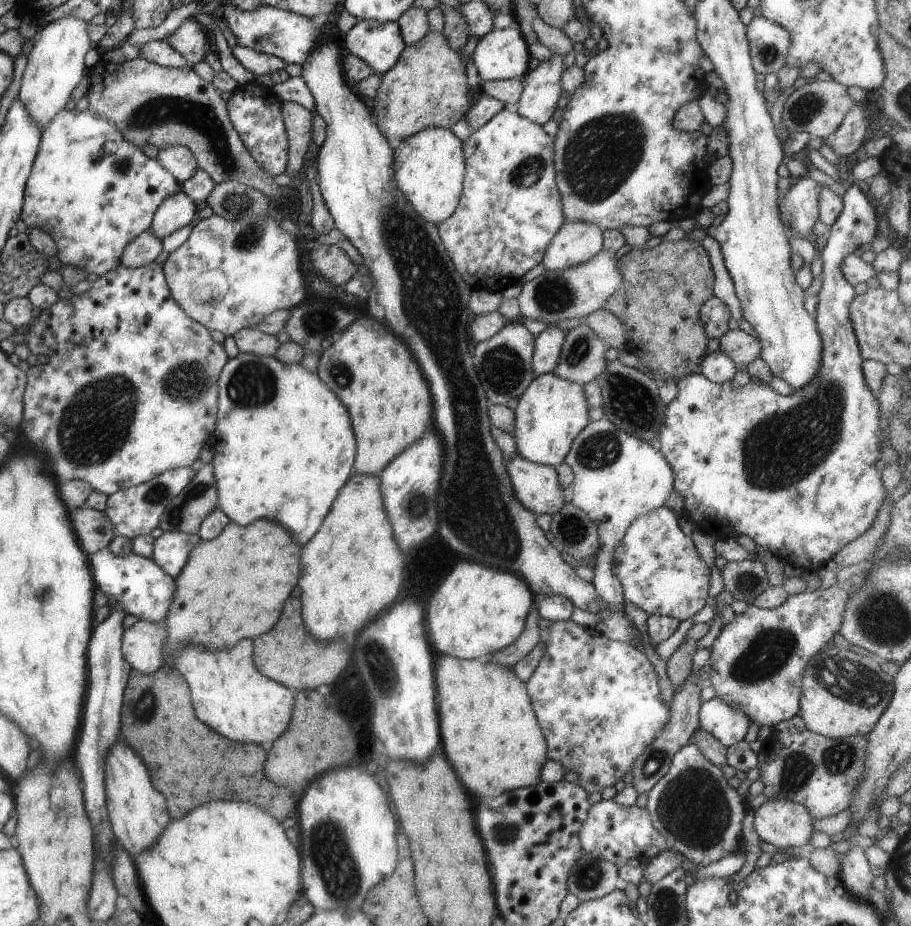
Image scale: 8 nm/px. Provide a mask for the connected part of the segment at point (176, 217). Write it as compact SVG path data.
M182 189L162 201L156 209L152 230L163 239L175 230L190 224L196 214L196 203Z

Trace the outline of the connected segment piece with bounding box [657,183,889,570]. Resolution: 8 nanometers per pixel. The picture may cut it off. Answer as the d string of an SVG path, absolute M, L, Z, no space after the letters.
M858 183L852 185L846 191L843 195L842 212L831 226L831 234L826 242L824 252L822 252L824 261L823 283L820 292L817 294L819 301L814 313L818 332L822 339L822 352L820 366L817 368L812 380L809 380L808 384L805 384L802 388L796 389L792 394L782 396L774 392L774 389L769 384L758 382L755 379L752 379L744 387L732 388L730 385L731 381L715 383L702 375L700 371L694 372L677 381L678 395L667 406L664 426L661 428L657 444L658 449L667 458L674 471L674 490L677 490L684 497L683 514L692 520L697 528L716 534L719 537L734 536L738 538L743 534L747 534L754 540L756 545L769 548L781 560L784 556L790 556L790 558L796 558L796 560L802 558L802 560L808 560L808 564L812 564L814 570L816 570L816 566L823 568L829 560L833 560L836 553L843 546L864 534L873 525L881 506L889 496L889 492L882 480L882 470L875 467L875 463L881 461L881 454L883 453L881 449L881 426L879 425L881 422L880 403L866 384L862 368L864 360L853 329L853 322L850 318L849 304L856 296L856 292L840 270L840 263L843 262L846 256L851 255L856 248L859 248L862 244L875 244L877 242L876 232L879 229L878 212L874 210L871 199L872 197L868 191L858 186Z

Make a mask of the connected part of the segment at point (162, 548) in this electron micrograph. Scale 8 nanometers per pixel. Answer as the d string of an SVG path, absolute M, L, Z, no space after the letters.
M183 532L156 533L151 558L170 576L176 578L187 563L192 549L200 541L201 538L197 533L191 535Z

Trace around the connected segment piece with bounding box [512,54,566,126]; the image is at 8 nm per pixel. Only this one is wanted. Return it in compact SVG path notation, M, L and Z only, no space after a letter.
M552 54L548 60L540 62L538 68L529 71L522 78L526 87L513 110L538 125L544 126L549 122L563 95L561 79L566 69L564 59L561 55Z

